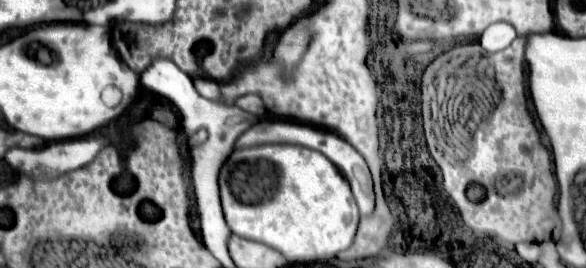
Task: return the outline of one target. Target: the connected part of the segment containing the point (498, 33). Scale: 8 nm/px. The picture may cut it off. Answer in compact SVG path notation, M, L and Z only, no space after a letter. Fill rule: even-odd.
M496 22L484 30L484 34L480 36L480 44L488 52L500 52L508 48L514 38L516 38L516 30L510 24Z

